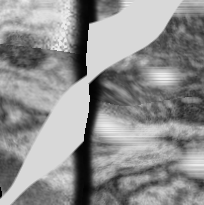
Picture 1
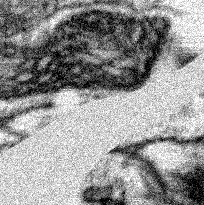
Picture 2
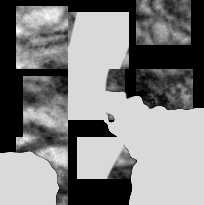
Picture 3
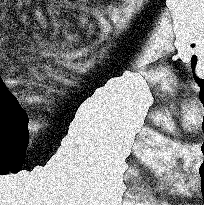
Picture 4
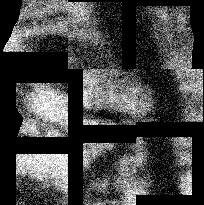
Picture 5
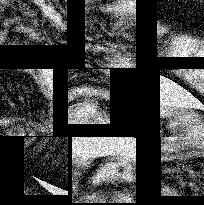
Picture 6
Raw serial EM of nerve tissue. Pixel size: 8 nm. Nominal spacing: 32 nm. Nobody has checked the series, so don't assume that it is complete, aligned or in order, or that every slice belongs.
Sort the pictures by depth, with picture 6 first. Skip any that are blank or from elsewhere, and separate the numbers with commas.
6, 2, 1, 5, 4, 3

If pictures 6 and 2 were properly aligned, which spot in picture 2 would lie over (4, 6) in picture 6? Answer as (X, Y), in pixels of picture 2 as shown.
(93, 25)

